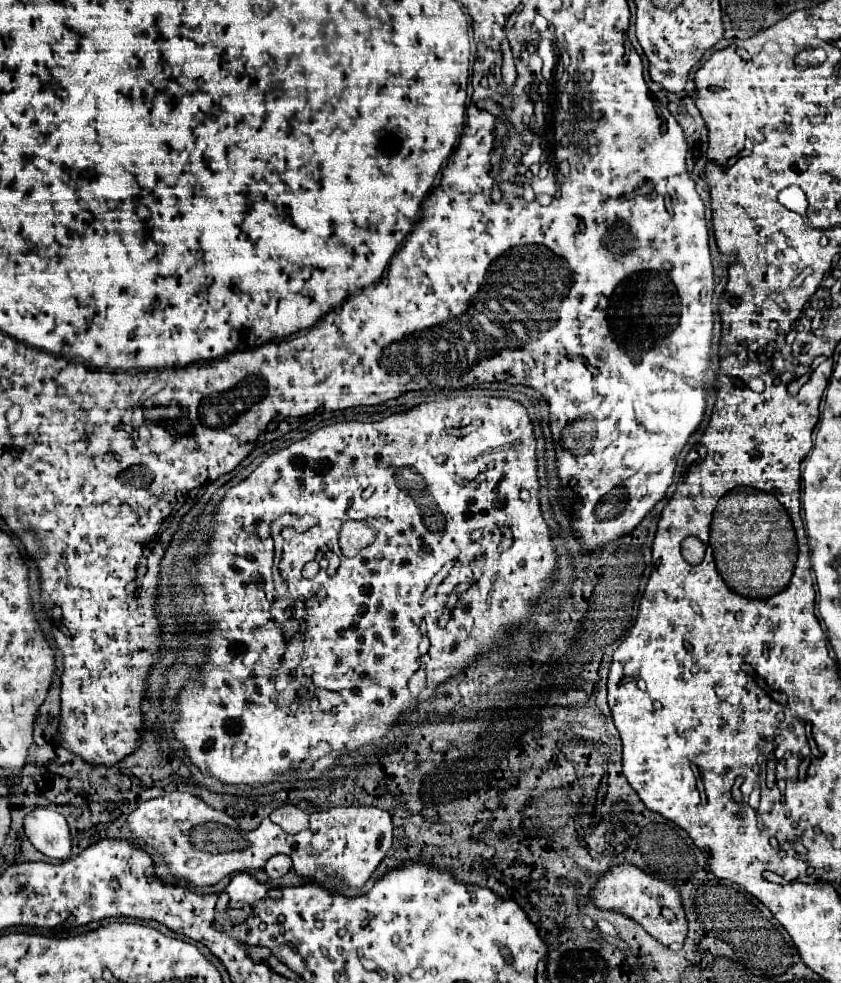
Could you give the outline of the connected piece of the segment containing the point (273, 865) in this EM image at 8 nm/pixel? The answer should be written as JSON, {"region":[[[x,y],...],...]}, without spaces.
{"region":[[[276,854],[268,860],[264,870],[270,878],[282,878],[284,874],[288,874],[292,870],[292,860],[288,855]]]}

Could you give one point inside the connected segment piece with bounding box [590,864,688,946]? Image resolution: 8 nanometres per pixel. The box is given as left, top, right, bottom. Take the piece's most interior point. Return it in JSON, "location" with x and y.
{"location":[624,888]}

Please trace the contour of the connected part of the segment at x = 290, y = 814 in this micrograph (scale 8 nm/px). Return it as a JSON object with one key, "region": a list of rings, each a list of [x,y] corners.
{"region":[[[284,804],[270,814],[270,820],[282,826],[286,832],[300,832],[308,828],[308,814],[294,804]]]}

